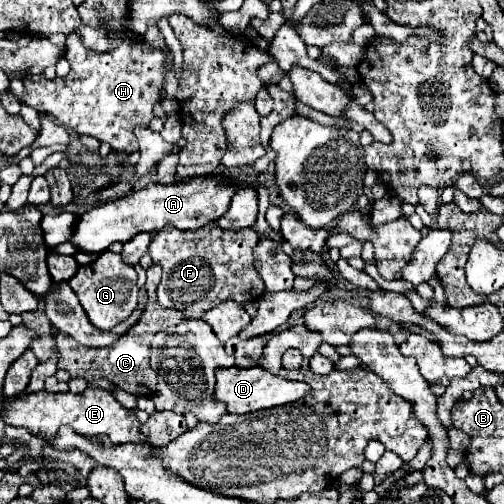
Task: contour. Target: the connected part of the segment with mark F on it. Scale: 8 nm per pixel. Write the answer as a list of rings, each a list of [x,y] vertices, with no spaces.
[[[207,224],[191,232],[177,228],[159,230],[149,246],[153,264],[163,268],[163,278],[157,288],[159,304],[181,310],[187,320],[197,320],[203,312],[225,300],[245,304],[259,298],[265,292],[265,284],[253,266],[253,248],[257,242],[259,236],[253,228],[227,232],[217,224]]]

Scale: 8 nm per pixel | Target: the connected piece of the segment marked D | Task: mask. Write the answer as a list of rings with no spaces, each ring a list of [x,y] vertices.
[[[259,366],[253,368],[219,368],[217,370],[217,384],[215,384],[215,400],[223,402],[227,406],[227,412],[231,414],[249,414],[263,408],[273,408],[281,404],[295,402],[303,398],[309,392],[309,386],[305,382],[291,382],[281,376],[275,376]]]

